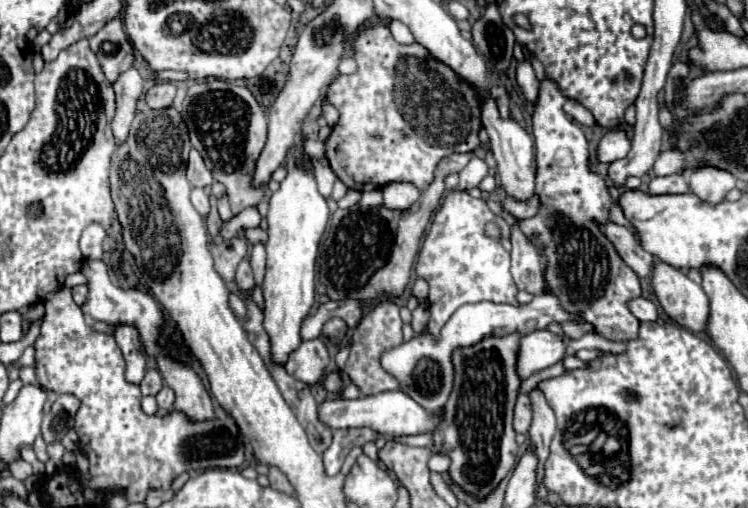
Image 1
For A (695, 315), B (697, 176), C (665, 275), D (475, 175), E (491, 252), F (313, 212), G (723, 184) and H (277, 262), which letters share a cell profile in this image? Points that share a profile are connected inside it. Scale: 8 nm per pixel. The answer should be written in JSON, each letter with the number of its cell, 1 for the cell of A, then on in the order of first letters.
{"A":1,"B":2,"C":1,"D":3,"E":4,"F":5,"G":2,"H":5}

